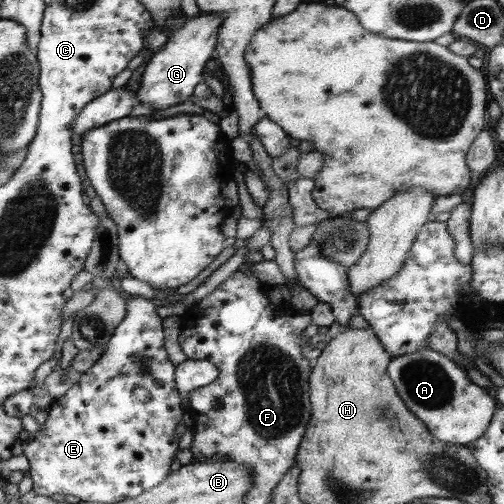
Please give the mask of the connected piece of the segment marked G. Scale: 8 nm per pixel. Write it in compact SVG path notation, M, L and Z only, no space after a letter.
M200 11L195 18L187 21L168 34L168 40L160 51L147 57L147 66L142 74L142 83L137 90L139 101L151 104L152 108L161 110L181 104L190 99L197 84L204 82L204 66L213 58L220 34L223 18L211 11Z

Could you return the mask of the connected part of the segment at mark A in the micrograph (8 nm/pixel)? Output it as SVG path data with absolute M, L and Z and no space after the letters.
M433 349L393 357L388 373L408 408L442 442L467 446L487 431L498 408L488 388L474 384L463 367Z

